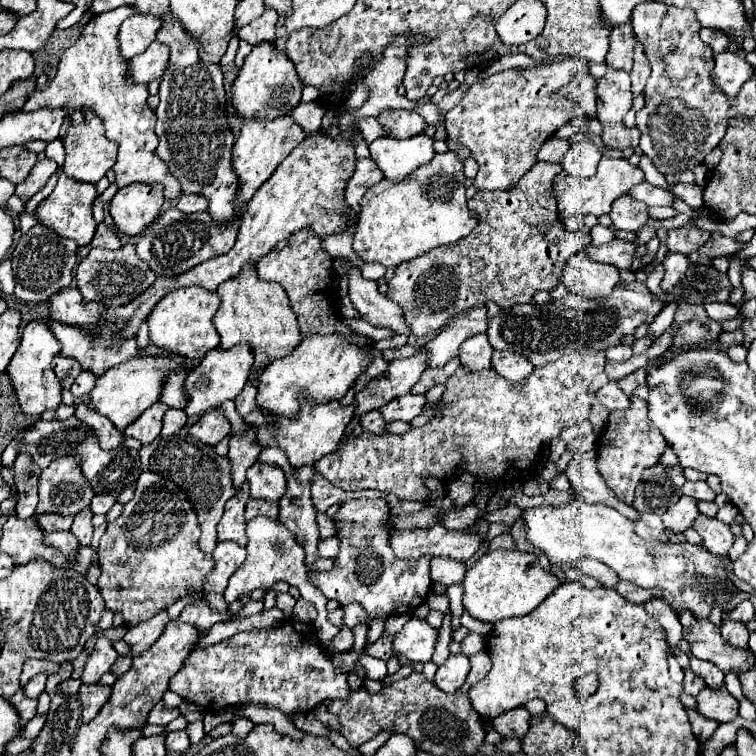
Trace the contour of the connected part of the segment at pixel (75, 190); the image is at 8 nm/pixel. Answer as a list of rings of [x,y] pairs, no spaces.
[[[60,173],[56,189],[38,205],[36,219],[38,219],[38,223],[44,223],[44,227],[46,225],[52,227],[52,231],[56,231],[60,237],[74,239],[78,245],[88,245],[96,231],[96,223],[92,219],[92,207],[94,207],[96,197],[98,197],[96,185],[80,183],[80,181],[66,177],[64,173]]]

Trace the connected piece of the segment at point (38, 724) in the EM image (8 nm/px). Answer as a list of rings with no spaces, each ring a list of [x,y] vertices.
[[[34,717],[34,719],[30,719],[24,725],[24,729],[20,731],[20,737],[24,737],[24,739],[36,739],[36,735],[40,733],[42,727],[44,727],[44,717]]]

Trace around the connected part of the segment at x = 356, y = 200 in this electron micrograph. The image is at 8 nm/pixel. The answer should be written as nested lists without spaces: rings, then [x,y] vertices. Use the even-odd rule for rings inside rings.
[[[370,157],[358,159],[354,177],[348,181],[348,187],[346,187],[346,201],[348,201],[348,205],[358,213],[360,211],[360,199],[364,197],[364,193],[372,185],[380,183],[382,179],[384,179],[384,173],[376,167],[376,163]]]

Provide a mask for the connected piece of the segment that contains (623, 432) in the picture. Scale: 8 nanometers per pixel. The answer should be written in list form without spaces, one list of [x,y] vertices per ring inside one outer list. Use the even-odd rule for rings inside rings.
[[[638,399],[632,403],[630,409],[610,413],[608,423],[596,439],[596,449],[600,475],[620,501],[632,503],[634,489],[640,481],[642,471],[658,463],[662,451],[666,449],[666,439],[660,435],[660,431],[656,431],[656,427],[652,427],[652,421],[648,419],[648,403]]]

